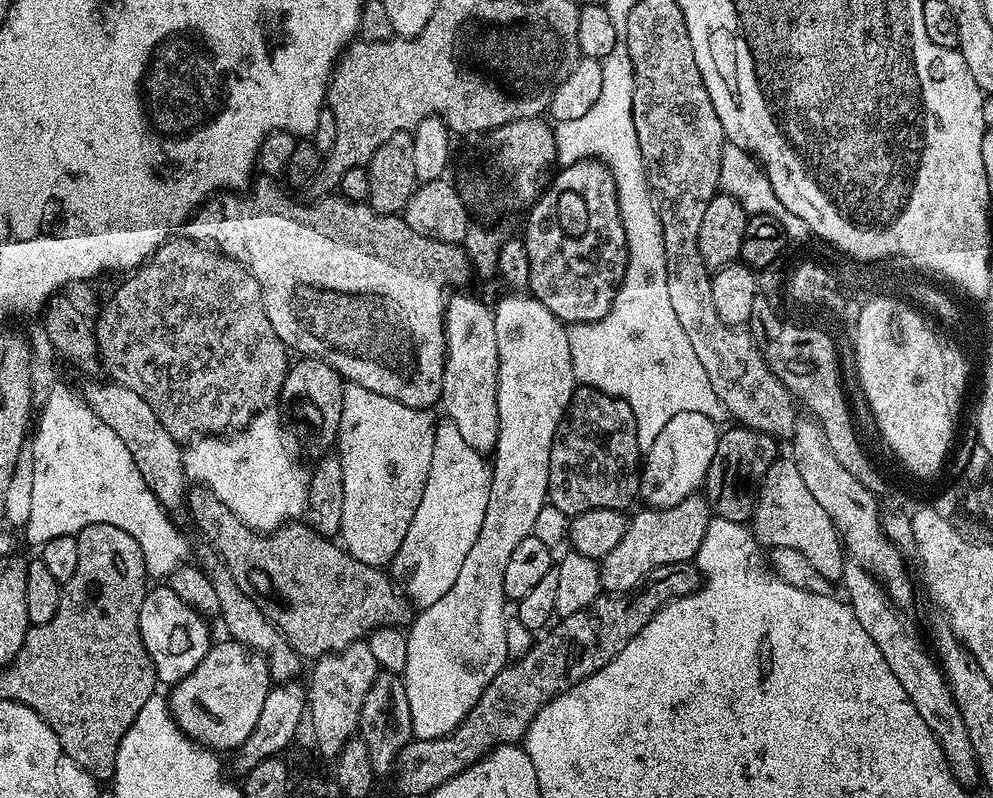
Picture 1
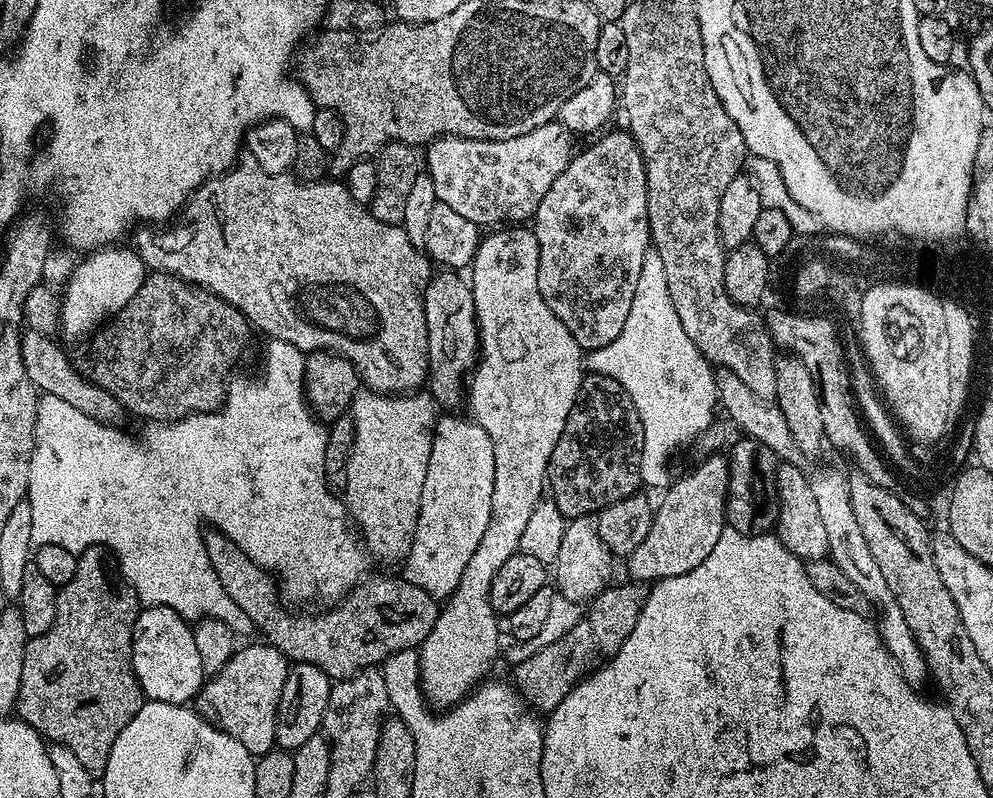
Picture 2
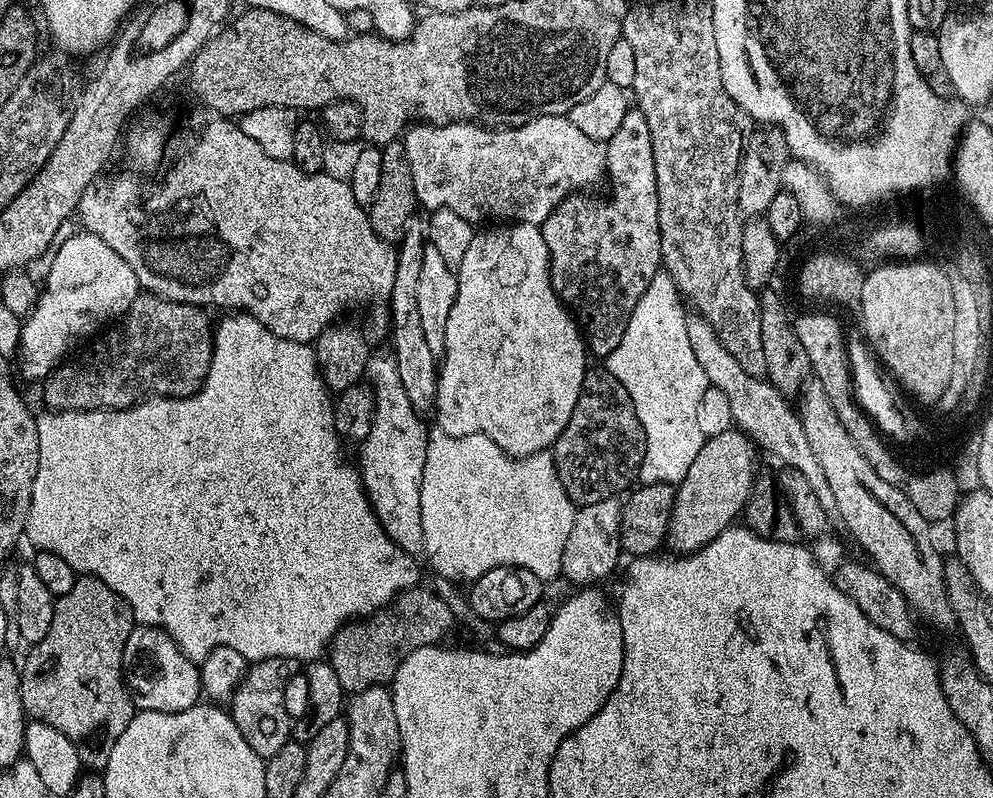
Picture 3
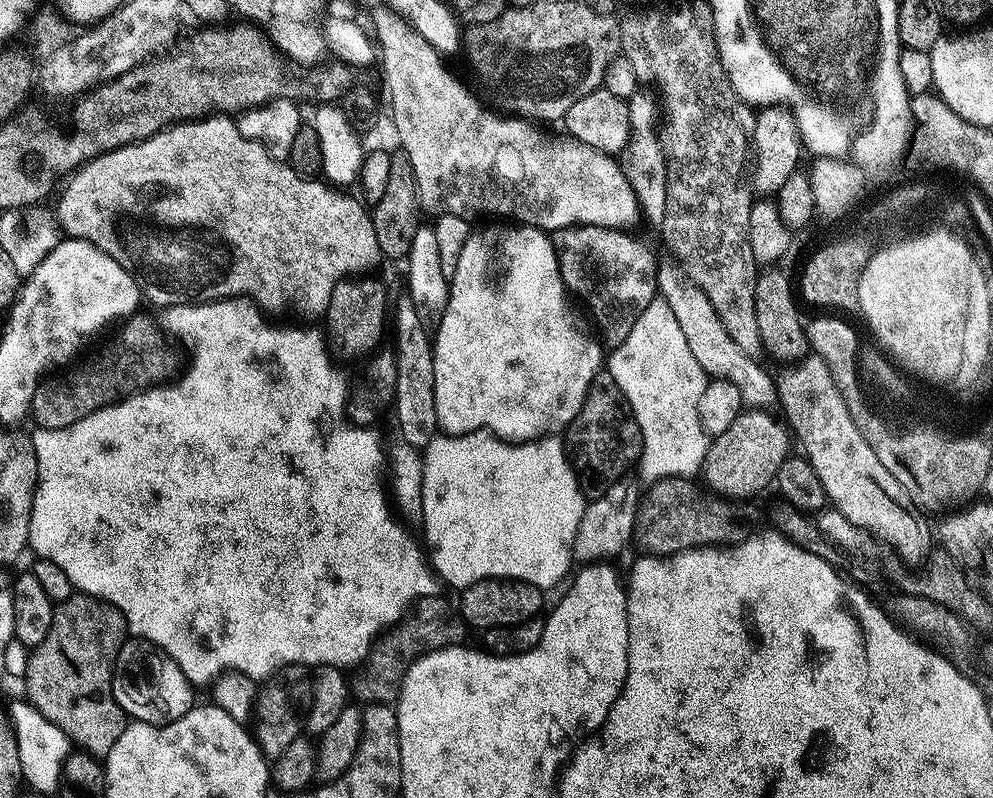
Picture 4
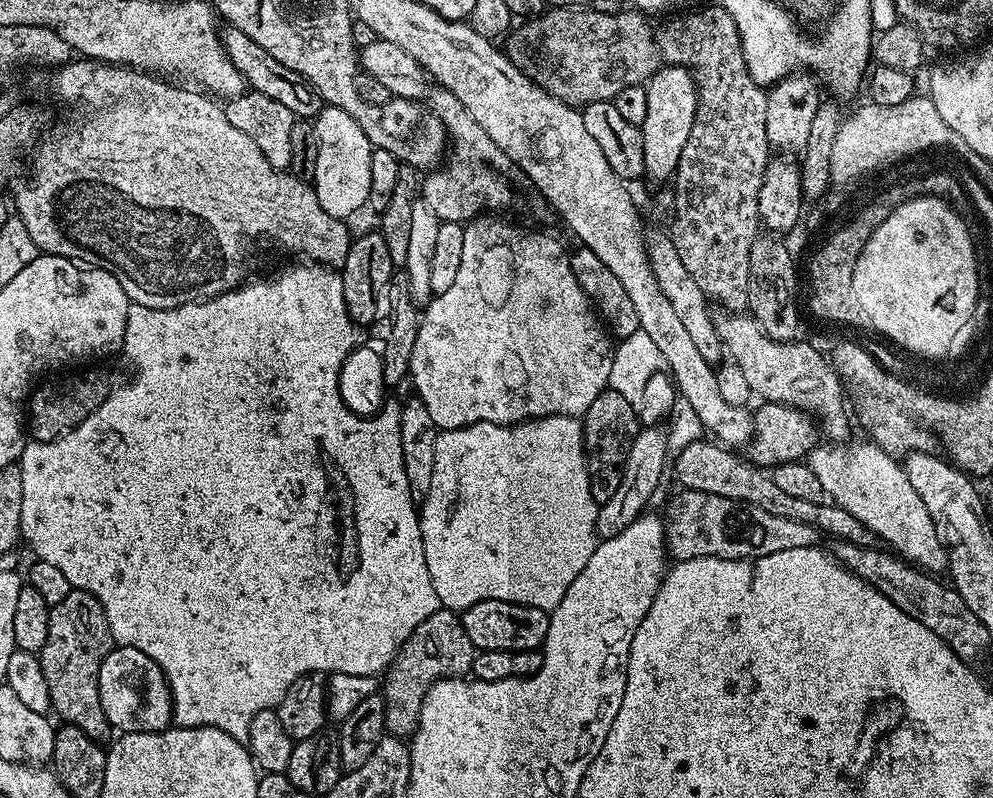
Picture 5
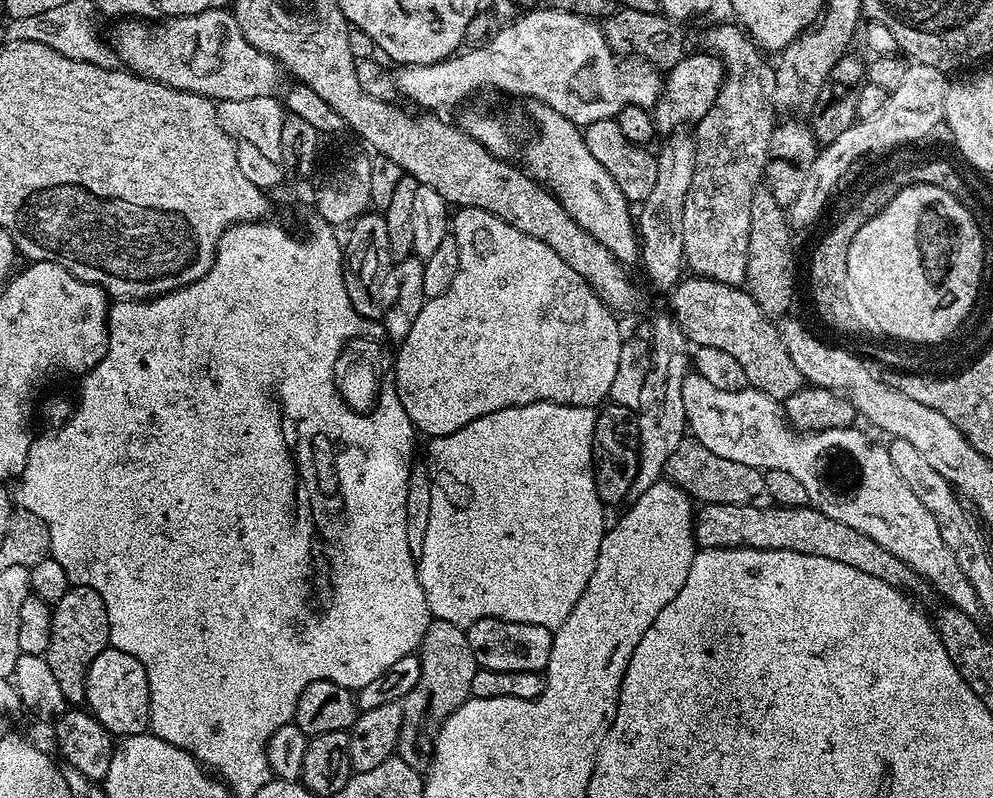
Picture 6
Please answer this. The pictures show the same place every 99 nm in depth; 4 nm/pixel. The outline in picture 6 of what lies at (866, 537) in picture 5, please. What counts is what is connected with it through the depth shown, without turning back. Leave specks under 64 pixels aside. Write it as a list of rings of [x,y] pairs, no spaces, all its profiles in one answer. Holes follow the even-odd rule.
[[[691,438],[678,442],[674,454],[666,458],[664,476],[701,505],[763,505],[768,500],[764,472],[761,469],[754,466],[742,466],[742,462],[730,462],[730,458],[722,458],[719,454],[713,454],[710,450],[706,450],[706,446],[702,446],[702,442]]]

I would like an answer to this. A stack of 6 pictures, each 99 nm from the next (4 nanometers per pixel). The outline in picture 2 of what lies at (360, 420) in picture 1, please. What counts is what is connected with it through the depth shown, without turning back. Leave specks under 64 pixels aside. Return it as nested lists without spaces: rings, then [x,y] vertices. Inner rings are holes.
[[[364,388],[352,400],[350,415],[355,423],[355,441],[346,462],[344,501],[369,553],[375,559],[399,563],[407,559],[417,529],[438,405],[426,390],[400,395]]]

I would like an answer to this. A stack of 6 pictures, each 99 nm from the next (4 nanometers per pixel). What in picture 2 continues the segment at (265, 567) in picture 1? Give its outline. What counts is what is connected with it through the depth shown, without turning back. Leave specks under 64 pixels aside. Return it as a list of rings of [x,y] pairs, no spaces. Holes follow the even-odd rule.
[[[208,530],[204,532],[204,545],[210,564],[214,566],[214,574],[218,574],[218,582],[222,582],[226,594],[234,598],[234,606],[246,613],[253,627],[264,634],[263,639],[274,645],[289,661],[318,666],[318,670],[322,670],[333,682],[350,678],[364,668],[383,665],[384,660],[398,650],[419,649],[426,634],[430,634],[430,630],[434,628],[434,622],[441,610],[441,605],[433,596],[426,594],[426,590],[414,586],[399,575],[396,577],[372,574],[361,580],[347,596],[335,601],[329,607],[332,608],[329,612],[318,615],[315,620],[304,616],[291,616],[278,605],[278,586],[273,577],[265,572],[261,565],[253,563],[232,540],[221,532]]]

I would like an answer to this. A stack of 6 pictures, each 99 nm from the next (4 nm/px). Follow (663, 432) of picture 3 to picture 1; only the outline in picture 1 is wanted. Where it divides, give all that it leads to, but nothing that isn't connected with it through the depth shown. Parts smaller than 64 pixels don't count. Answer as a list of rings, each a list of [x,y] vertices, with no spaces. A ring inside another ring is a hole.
[[[618,46],[610,55],[600,60],[602,70],[602,90],[598,90],[598,98],[582,114],[582,118],[561,120],[555,125],[556,159],[561,165],[573,164],[575,160],[597,159],[607,166],[614,178],[614,186],[618,194],[618,210],[622,218],[622,230],[626,230],[628,243],[628,269],[612,299],[610,310],[603,320],[581,322],[568,328],[570,338],[570,358],[574,366],[574,378],[577,385],[597,388],[611,396],[621,396],[634,410],[638,442],[641,449],[647,450],[658,438],[658,430],[674,418],[679,412],[701,412],[720,422],[725,419],[724,404],[714,394],[714,386],[710,386],[710,378],[706,378],[706,370],[702,370],[702,362],[698,362],[698,354],[690,346],[690,338],[686,338],[686,330],[678,323],[678,314],[670,303],[670,294],[666,290],[666,254],[664,253],[664,235],[662,222],[654,207],[652,190],[648,186],[648,175],[642,158],[642,150],[638,146],[638,134],[634,134],[634,66],[630,62],[627,47]]]

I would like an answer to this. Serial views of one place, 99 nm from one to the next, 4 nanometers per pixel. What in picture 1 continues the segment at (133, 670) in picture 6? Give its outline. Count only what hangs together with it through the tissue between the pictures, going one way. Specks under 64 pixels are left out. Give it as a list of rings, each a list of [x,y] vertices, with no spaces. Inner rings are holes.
[[[161,586],[145,595],[140,611],[140,632],[142,642],[146,646],[146,654],[152,659],[156,668],[156,679],[161,685],[176,684],[194,666],[198,664],[208,652],[208,628],[204,625],[205,617],[188,605],[183,598],[170,587]]]

